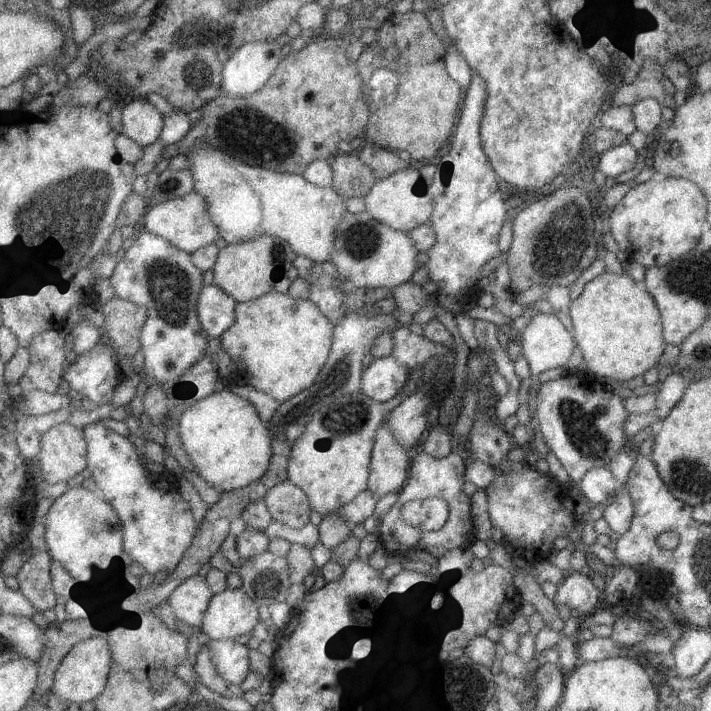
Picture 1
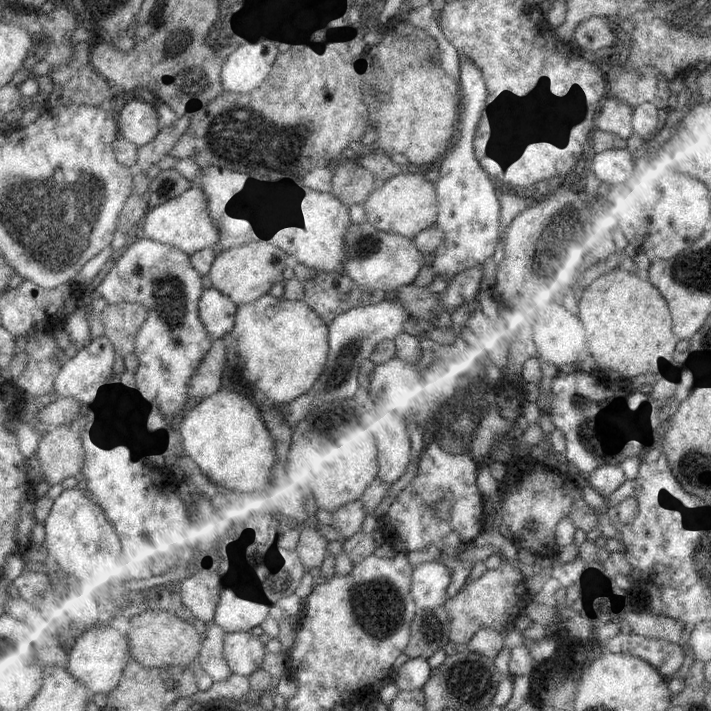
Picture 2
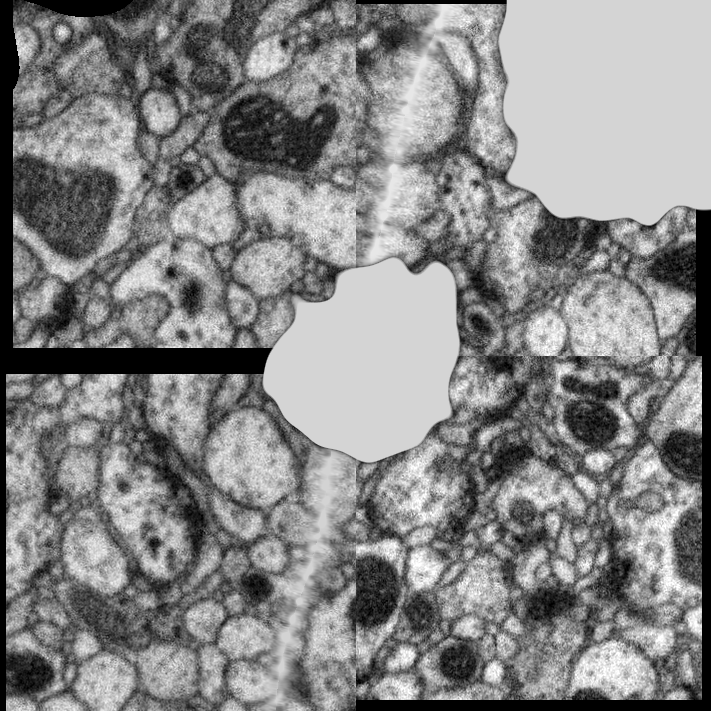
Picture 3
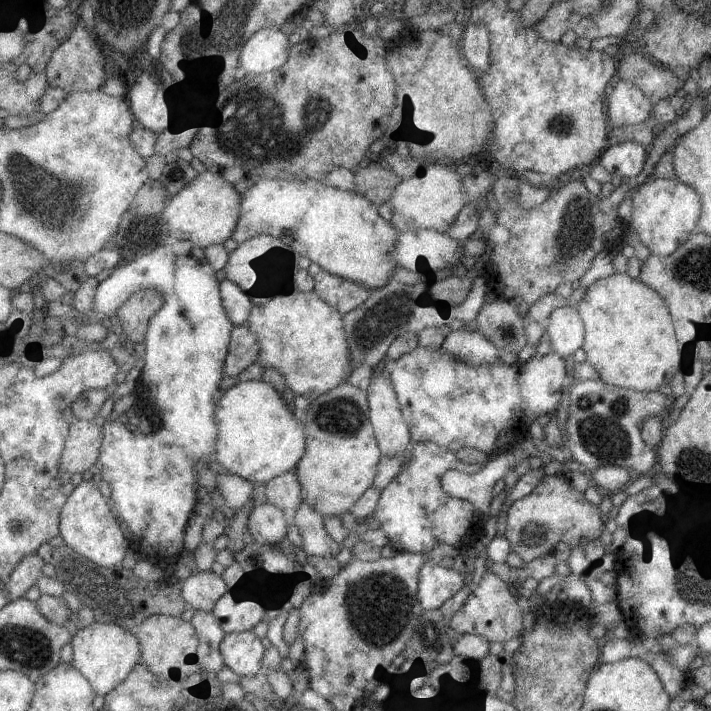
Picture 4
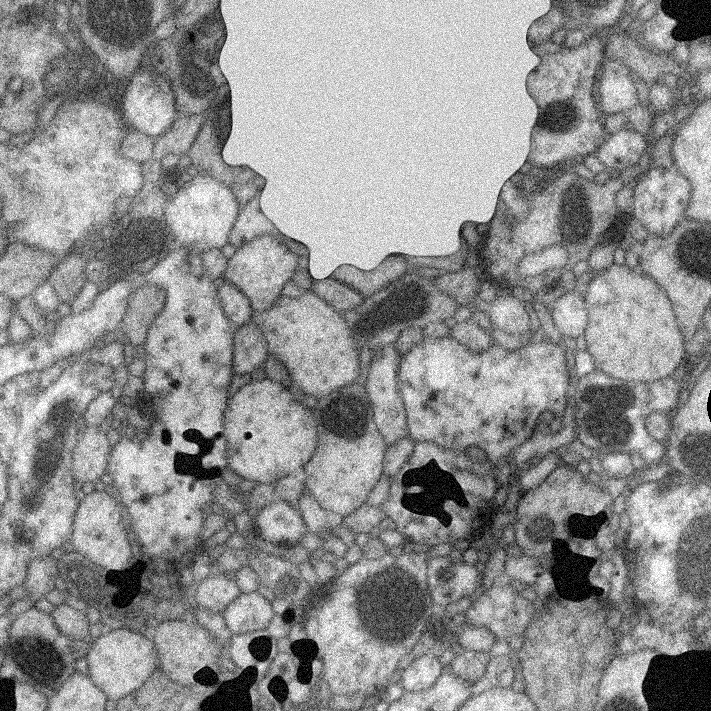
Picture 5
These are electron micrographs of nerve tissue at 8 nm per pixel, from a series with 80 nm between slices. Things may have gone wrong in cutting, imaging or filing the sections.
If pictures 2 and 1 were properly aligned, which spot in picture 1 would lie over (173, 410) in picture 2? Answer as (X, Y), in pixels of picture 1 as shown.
(179, 405)

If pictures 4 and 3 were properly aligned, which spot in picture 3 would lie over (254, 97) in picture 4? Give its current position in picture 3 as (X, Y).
(264, 97)

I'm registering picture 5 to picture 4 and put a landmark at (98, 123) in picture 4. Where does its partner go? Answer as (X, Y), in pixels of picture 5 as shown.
(90, 133)

